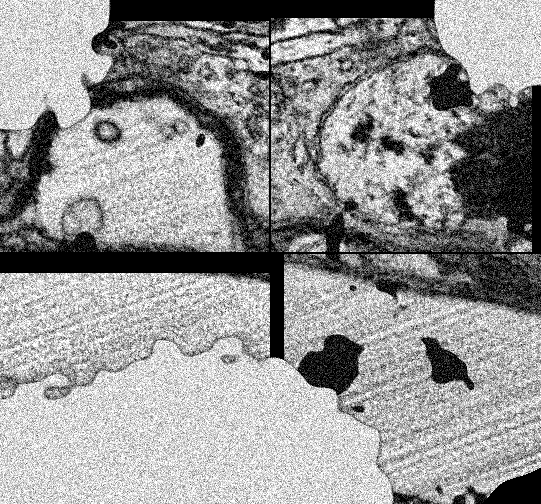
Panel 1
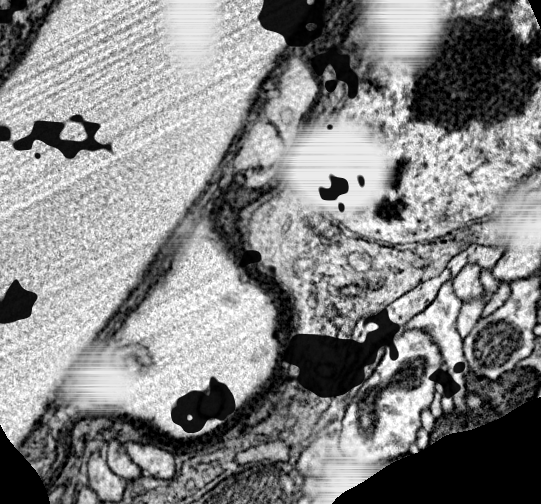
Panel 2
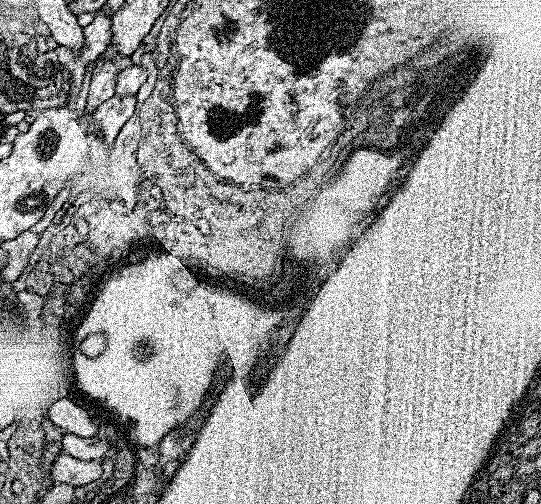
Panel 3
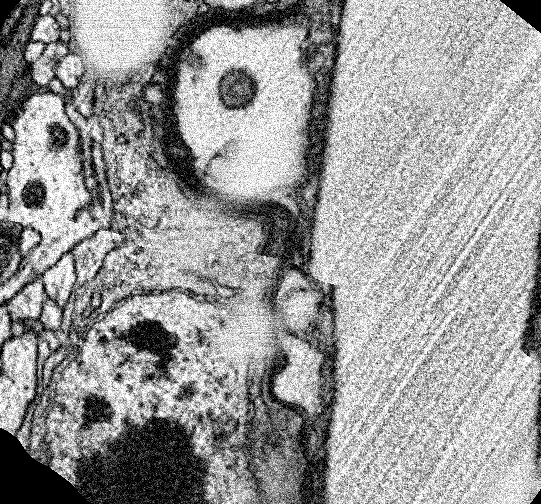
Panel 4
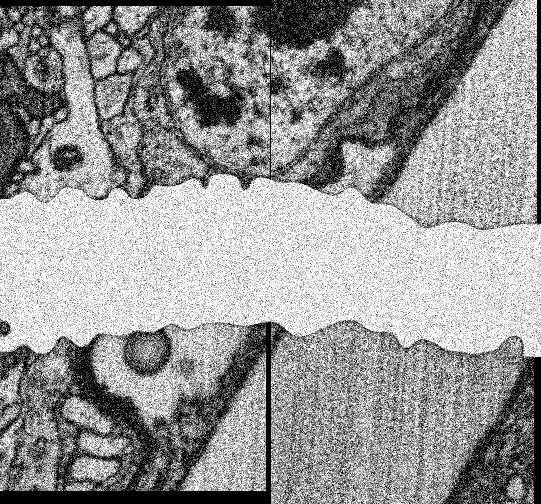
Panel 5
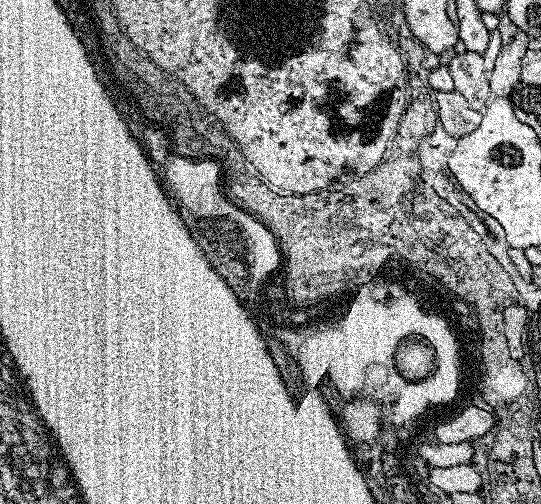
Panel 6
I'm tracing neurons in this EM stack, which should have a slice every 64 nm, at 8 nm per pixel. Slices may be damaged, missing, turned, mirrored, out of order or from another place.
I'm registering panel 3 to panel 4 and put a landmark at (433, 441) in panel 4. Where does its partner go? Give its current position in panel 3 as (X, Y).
(512, 215)

